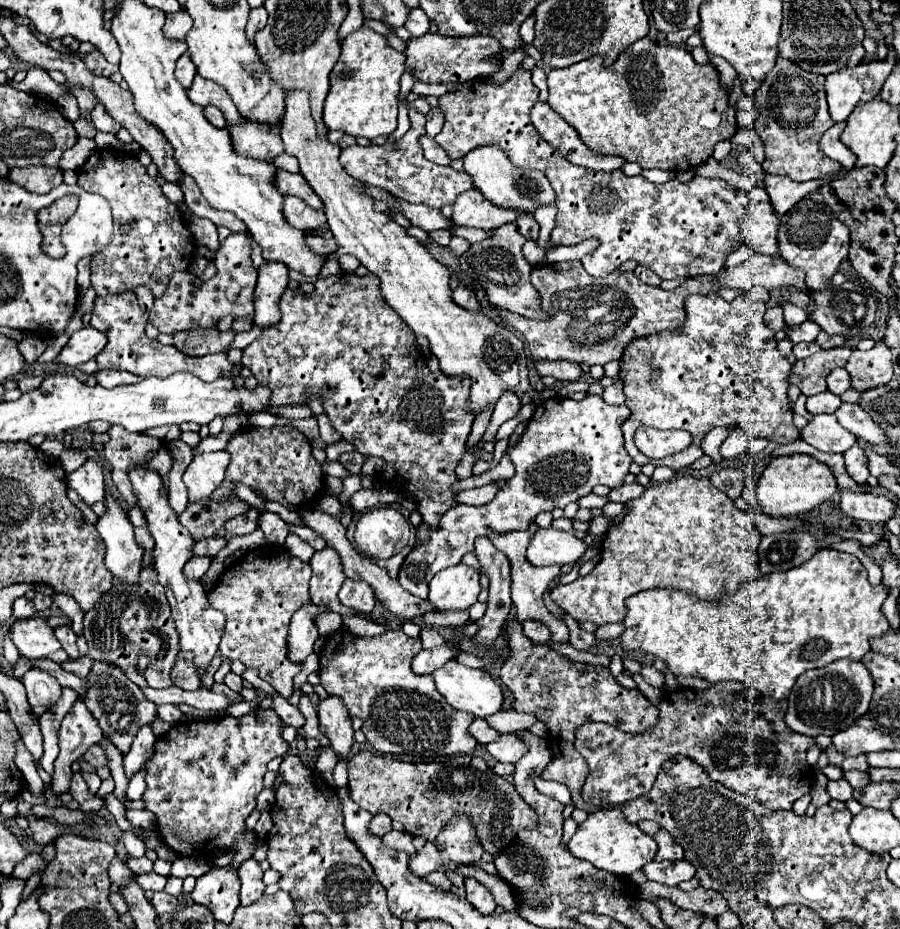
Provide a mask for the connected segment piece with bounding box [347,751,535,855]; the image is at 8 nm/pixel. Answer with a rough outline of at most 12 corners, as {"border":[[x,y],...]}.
{"border":[[477,755],[347,759],[349,795],[427,841],[457,813],[497,855],[535,813]]}

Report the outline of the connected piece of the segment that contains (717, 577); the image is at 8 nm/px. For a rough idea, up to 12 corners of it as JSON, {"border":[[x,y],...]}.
{"border":[[705,477],[655,483],[551,599],[623,621],[625,599],[701,599],[759,577],[761,533]]}

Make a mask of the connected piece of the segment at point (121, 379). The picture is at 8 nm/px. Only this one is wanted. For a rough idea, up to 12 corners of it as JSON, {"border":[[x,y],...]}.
{"border":[[97,371],[105,389],[141,381],[129,371]]}

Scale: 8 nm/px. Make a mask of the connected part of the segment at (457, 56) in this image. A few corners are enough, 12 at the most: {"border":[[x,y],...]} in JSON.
{"border":[[423,35],[405,65],[425,83],[463,83],[499,71],[491,35]]}

